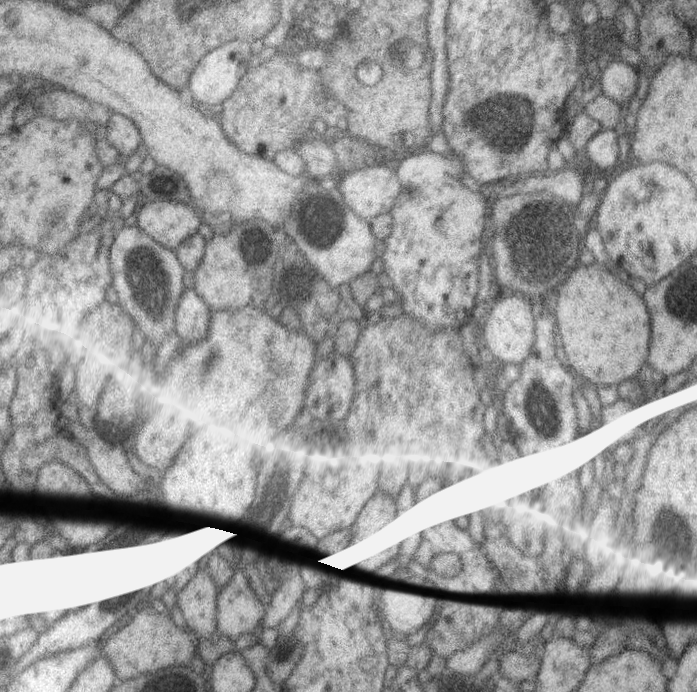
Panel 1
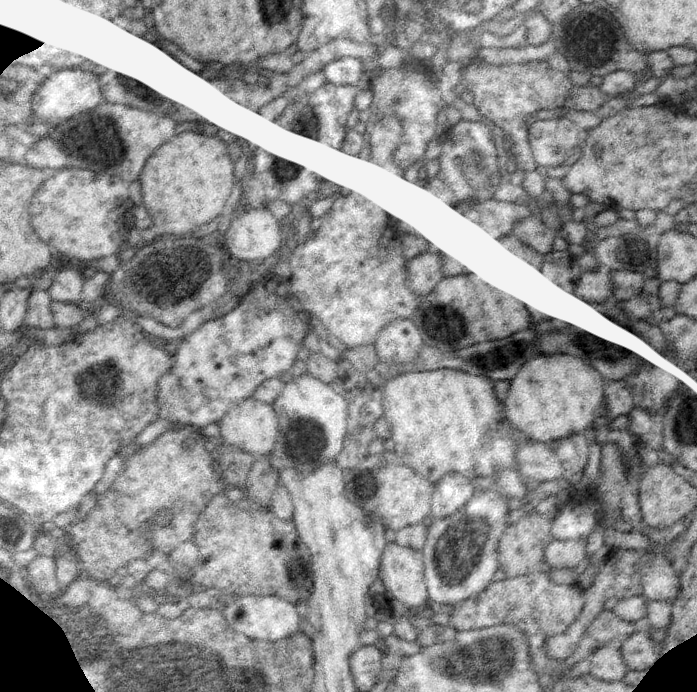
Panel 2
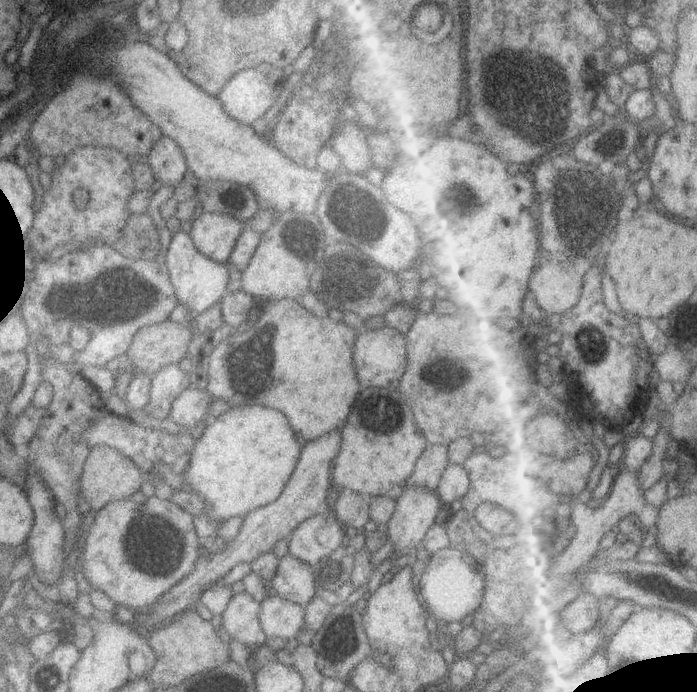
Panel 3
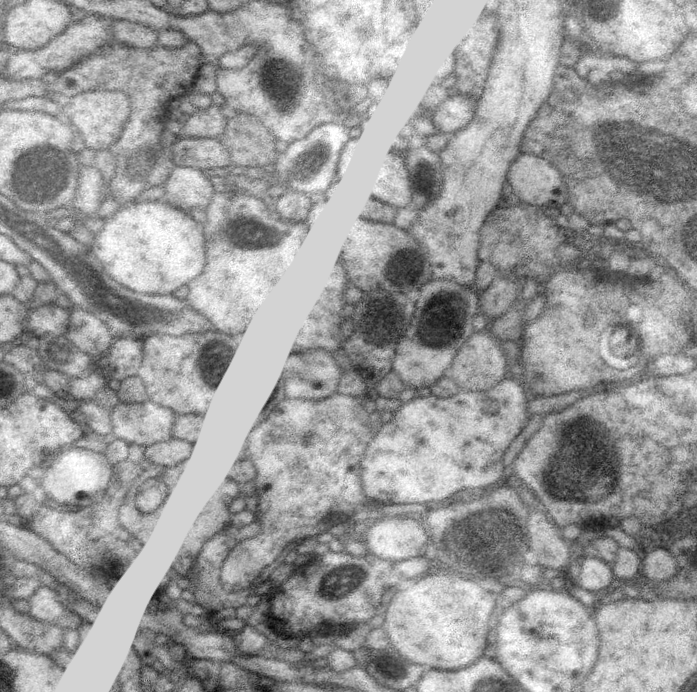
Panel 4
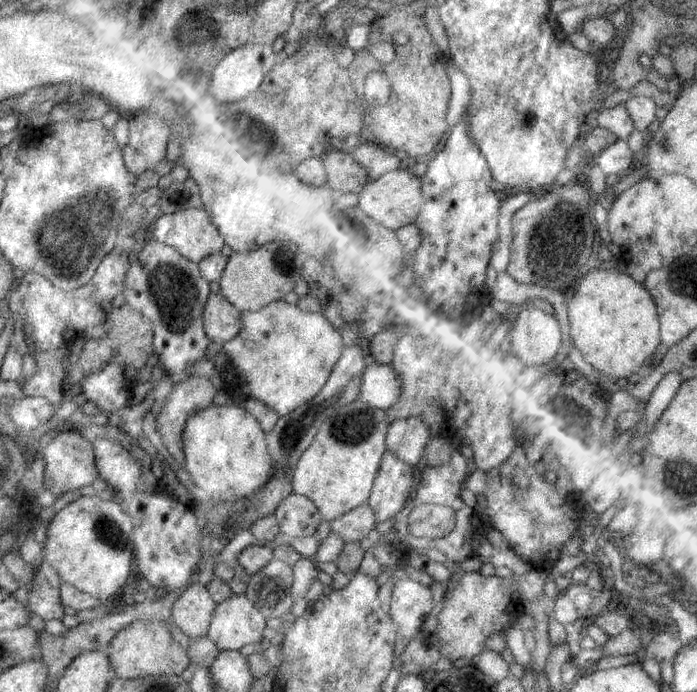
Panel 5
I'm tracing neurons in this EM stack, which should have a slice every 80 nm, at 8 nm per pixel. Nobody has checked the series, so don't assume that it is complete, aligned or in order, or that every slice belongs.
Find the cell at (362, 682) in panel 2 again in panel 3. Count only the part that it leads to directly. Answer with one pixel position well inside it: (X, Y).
(170, 164)

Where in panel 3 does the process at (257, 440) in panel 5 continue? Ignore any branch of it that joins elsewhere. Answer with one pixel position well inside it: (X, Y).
(244, 460)

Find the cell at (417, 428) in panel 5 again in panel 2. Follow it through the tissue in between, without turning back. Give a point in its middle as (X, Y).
(423, 273)

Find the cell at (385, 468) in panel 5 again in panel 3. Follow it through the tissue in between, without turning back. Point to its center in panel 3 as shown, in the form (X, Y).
(417, 508)

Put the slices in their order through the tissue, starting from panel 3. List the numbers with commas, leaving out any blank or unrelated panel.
3, 4, 1, 2, 5

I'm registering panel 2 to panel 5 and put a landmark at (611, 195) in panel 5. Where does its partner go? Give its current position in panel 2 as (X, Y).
(96, 266)

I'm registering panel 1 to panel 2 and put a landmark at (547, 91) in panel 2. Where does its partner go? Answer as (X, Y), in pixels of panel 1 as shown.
(452, 631)

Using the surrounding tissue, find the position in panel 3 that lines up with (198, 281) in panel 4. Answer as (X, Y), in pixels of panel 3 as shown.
(295, 414)

